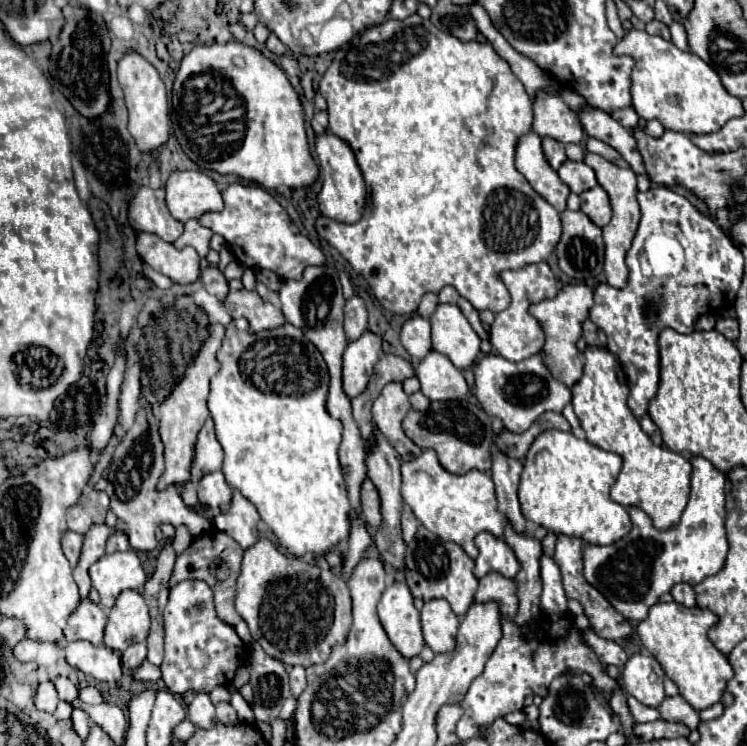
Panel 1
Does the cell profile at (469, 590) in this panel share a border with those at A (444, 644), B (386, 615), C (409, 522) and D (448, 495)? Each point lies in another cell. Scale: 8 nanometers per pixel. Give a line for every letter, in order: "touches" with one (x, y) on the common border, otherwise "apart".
A: touches (447, 603)
B: touches (409, 588)
C: touches (415, 535)
D: touches (447, 540)

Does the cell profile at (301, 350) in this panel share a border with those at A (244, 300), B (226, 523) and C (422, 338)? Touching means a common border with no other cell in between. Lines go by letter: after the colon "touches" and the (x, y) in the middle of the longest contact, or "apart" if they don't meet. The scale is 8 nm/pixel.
A: touches (257, 332)
B: touches (249, 501)
C: apart

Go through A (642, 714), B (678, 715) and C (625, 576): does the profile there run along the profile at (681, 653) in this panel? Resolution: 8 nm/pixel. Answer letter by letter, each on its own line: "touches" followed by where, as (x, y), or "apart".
A: apart
B: touches (688, 703)
C: touches (647, 613)

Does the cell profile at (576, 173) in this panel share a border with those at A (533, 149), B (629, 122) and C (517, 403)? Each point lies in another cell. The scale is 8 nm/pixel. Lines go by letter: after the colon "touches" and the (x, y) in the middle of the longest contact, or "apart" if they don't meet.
A: touches (563, 181)
B: apart
C: apart

